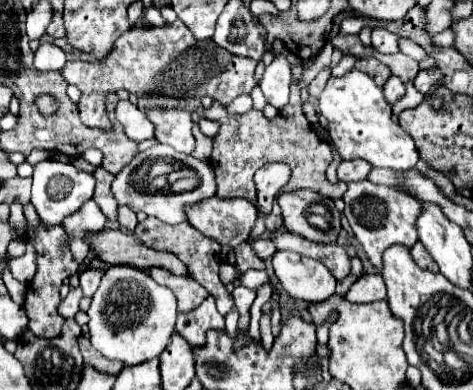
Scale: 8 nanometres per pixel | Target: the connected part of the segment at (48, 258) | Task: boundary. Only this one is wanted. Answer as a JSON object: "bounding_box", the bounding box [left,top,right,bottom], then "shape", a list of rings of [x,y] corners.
{"bounding_box":[25,225,79,339],"shape":[[[39,225],[37,229],[37,239],[35,239],[35,249],[37,249],[37,273],[29,285],[33,295],[25,297],[25,311],[29,317],[29,325],[27,329],[33,331],[39,337],[51,339],[55,335],[59,335],[61,327],[63,327],[63,317],[57,313],[57,307],[61,303],[59,297],[59,287],[65,281],[65,277],[77,273],[79,263],[73,259],[73,253],[69,247],[63,247],[63,227],[55,225],[55,227],[43,227]]]}

